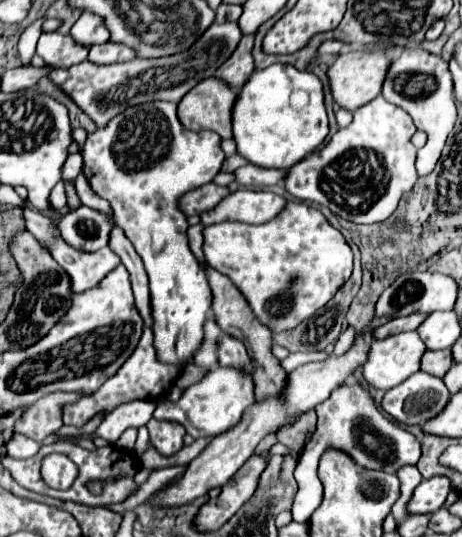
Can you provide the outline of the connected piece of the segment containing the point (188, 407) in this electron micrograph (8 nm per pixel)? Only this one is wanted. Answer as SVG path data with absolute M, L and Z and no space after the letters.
M214 367L198 385L192 385L184 391L184 395L178 401L160 401L153 418L159 421L176 421L180 423L188 435L194 439L198 437L216 437L224 433L228 427L236 425L244 413L246 407L254 403L254 385L252 377L244 377L236 369L224 369Z

